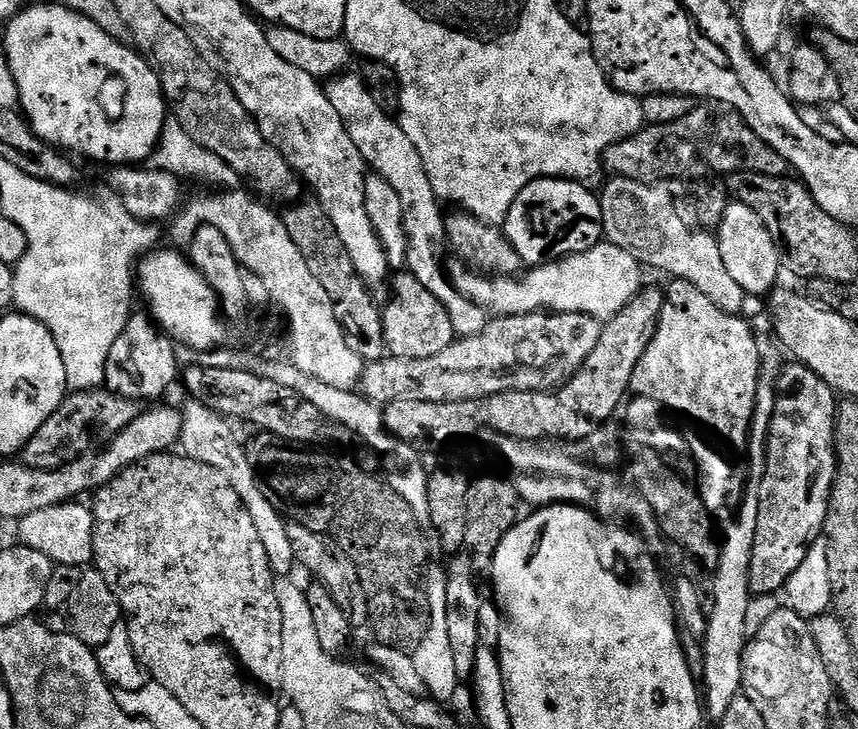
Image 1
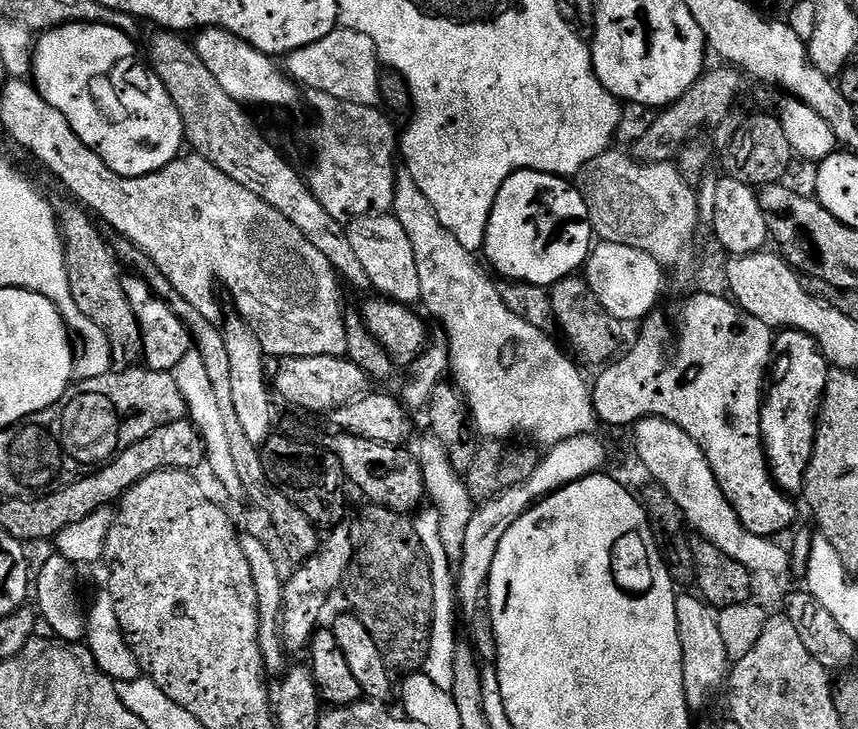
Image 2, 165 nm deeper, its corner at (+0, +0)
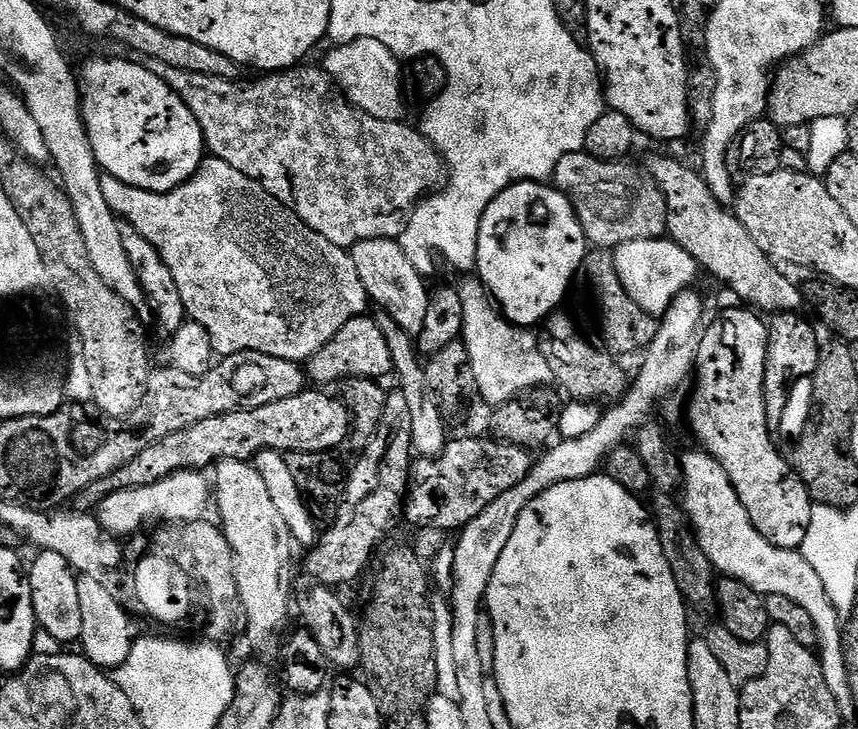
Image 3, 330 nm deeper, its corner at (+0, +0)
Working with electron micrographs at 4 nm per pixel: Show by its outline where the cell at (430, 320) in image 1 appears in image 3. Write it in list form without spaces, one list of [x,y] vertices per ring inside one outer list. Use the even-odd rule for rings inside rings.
[[[365,314],[350,318],[318,354],[314,354],[306,361],[306,376],[316,386],[334,386],[339,380],[354,378],[370,378],[371,380],[383,381],[384,376],[391,377],[394,369],[392,366],[392,355],[390,346],[393,341],[380,329],[376,320],[371,320],[371,315]]]

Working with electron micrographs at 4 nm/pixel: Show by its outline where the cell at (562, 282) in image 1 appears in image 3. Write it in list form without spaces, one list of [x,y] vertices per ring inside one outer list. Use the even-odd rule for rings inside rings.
[[[667,238],[619,244],[614,250],[614,261],[616,274],[626,294],[635,304],[642,306],[642,310],[657,318],[663,315],[676,295],[696,284],[694,282],[698,266],[694,258],[690,258],[690,254],[682,250],[682,246]]]

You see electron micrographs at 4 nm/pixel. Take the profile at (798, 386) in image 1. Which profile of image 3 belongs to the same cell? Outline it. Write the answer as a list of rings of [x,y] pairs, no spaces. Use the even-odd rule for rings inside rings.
[[[799,311],[777,312],[768,324],[768,353],[764,371],[764,401],[766,402],[766,422],[773,434],[779,433],[780,423],[784,420],[784,411],[788,408],[788,395],[799,380],[807,381],[816,373],[820,361],[822,340],[816,337],[812,329],[813,321],[800,316]]]

